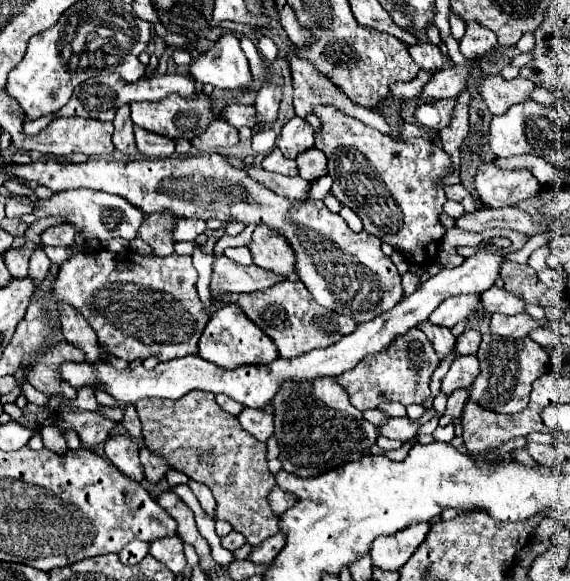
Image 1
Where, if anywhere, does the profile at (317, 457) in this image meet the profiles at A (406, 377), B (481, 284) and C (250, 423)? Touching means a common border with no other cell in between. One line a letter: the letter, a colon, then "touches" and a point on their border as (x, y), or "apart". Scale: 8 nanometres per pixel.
A: touches (347, 395)
B: touches (299, 383)
C: touches (273, 423)

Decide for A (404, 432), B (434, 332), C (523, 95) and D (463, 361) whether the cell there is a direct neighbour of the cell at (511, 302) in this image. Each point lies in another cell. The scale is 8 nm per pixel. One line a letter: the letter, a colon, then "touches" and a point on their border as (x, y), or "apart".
A: apart
B: apart
C: apart
D: apart

